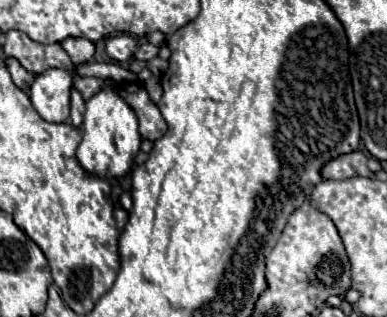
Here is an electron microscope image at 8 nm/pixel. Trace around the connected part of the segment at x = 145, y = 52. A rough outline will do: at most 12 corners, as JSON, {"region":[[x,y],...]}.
{"region":[[143,40],[135,58],[151,60],[159,52],[157,46]]}

